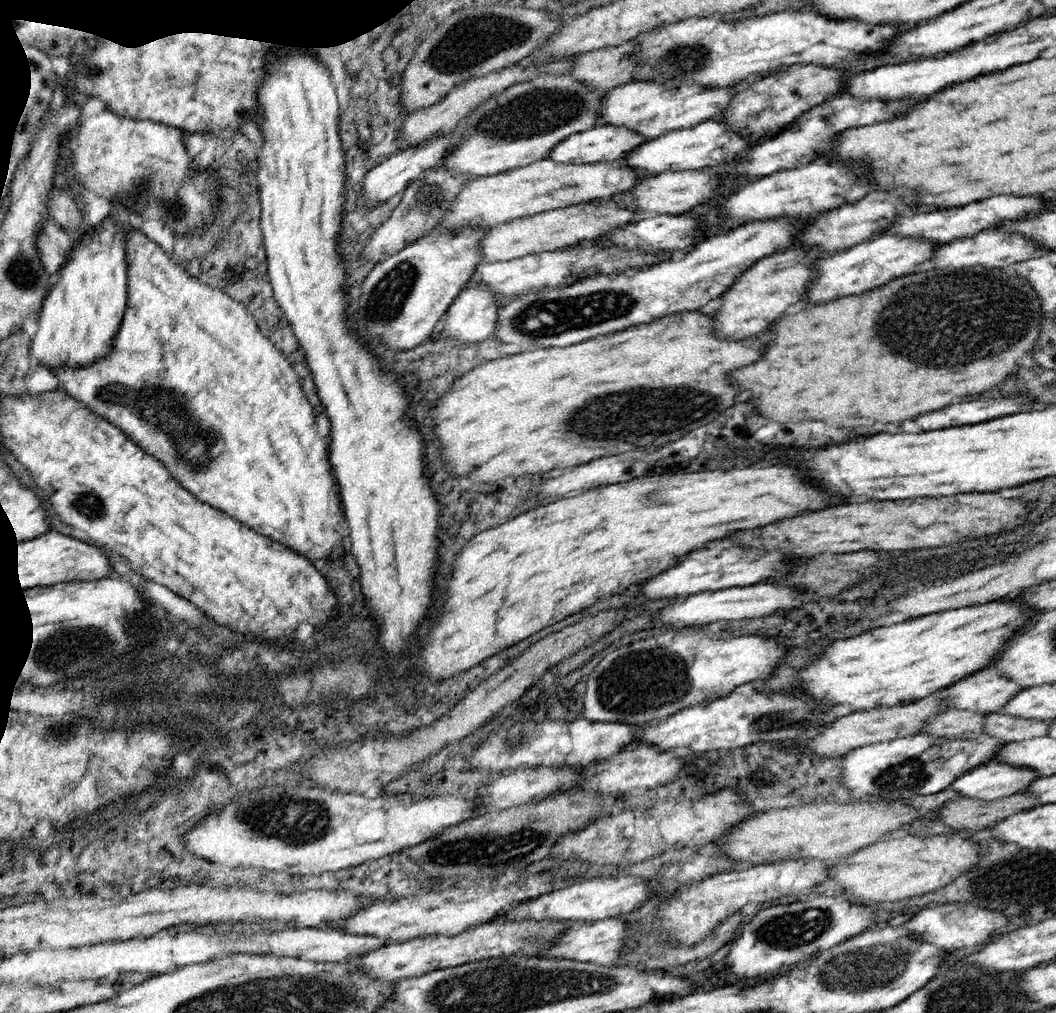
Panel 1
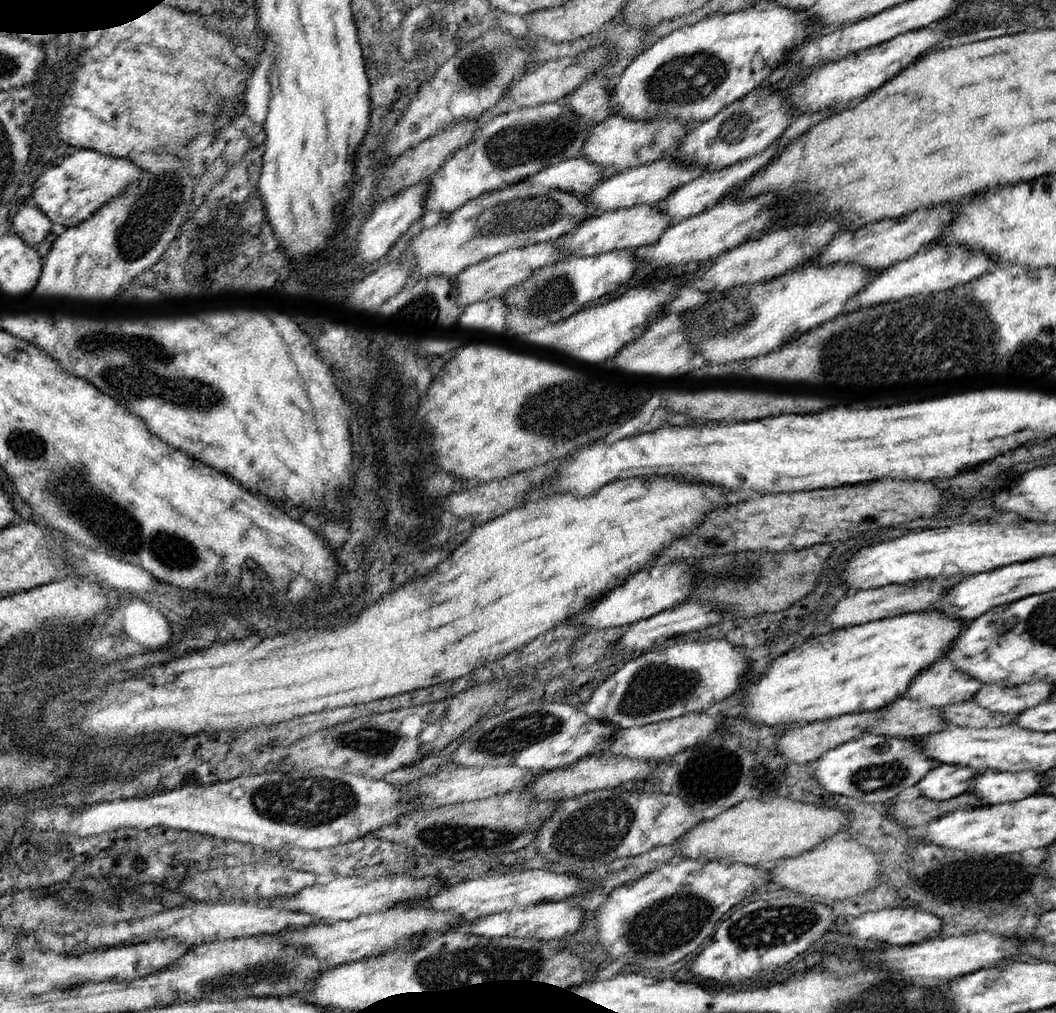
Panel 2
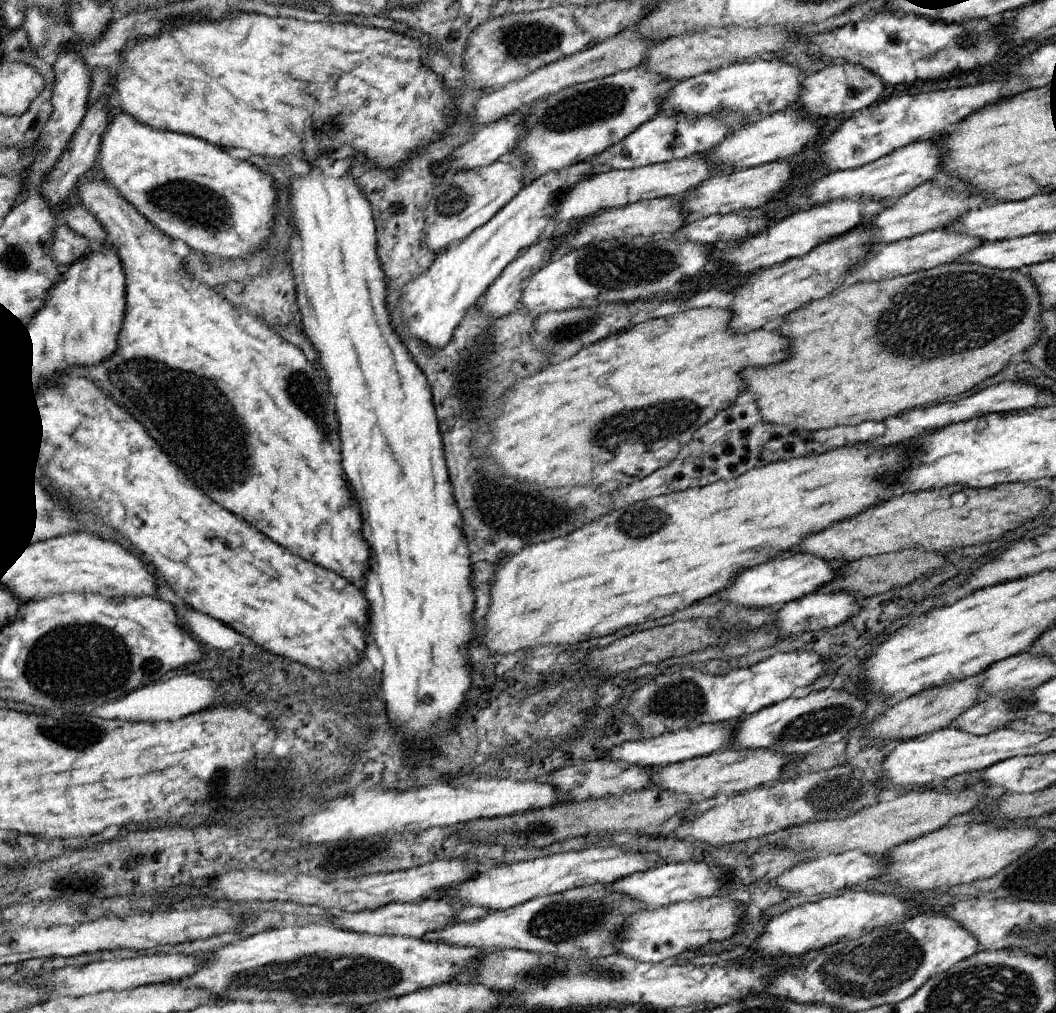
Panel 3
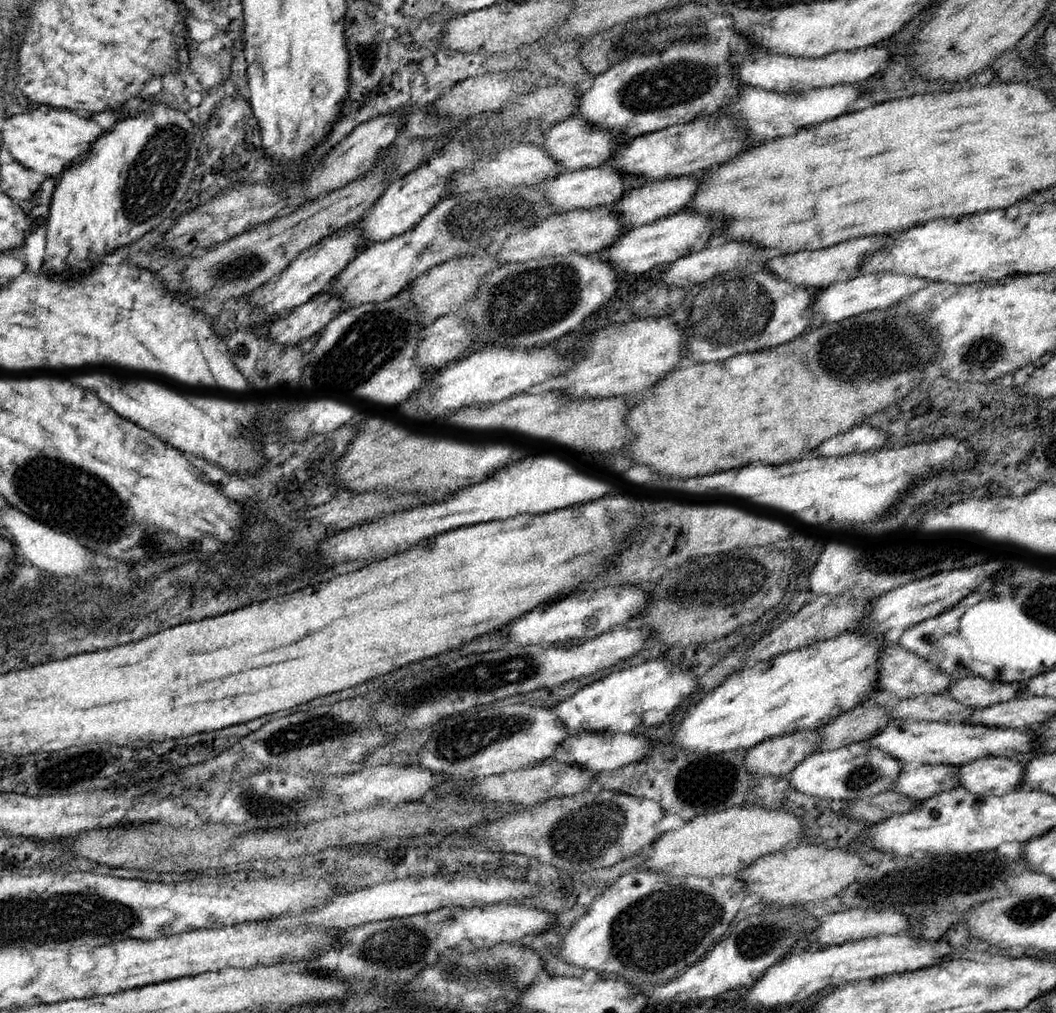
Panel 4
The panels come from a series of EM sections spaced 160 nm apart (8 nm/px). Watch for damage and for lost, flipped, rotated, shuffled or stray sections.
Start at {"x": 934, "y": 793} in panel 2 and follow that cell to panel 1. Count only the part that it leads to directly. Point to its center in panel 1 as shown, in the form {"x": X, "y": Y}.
{"x": 997, "y": 781}

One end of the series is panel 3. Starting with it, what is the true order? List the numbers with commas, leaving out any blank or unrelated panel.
3, 1, 2, 4

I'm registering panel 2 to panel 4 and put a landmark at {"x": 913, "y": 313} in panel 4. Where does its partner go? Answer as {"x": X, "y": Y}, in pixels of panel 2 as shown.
{"x": 927, "y": 320}

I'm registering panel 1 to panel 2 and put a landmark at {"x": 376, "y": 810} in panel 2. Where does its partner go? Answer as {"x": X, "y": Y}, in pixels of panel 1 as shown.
{"x": 354, "y": 833}

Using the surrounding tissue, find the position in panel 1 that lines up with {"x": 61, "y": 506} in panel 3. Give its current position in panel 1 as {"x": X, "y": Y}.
{"x": 70, "y": 510}

